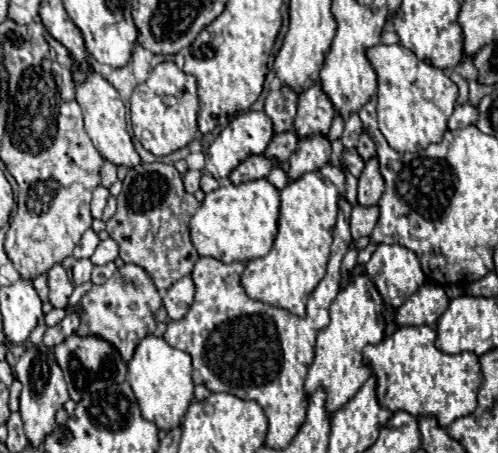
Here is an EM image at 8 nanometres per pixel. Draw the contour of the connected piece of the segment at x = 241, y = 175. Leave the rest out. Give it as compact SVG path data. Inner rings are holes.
M256 155L256 157L248 157L246 161L242 161L232 173L230 173L230 181L234 185L240 185L244 181L252 181L252 179L262 179L270 173L270 169L274 167L274 161L264 157L264 155Z

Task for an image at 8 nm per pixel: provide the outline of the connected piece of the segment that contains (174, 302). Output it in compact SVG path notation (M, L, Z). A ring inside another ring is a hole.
M182 277L178 283L174 283L164 293L164 307L168 311L168 317L174 321L182 319L194 301L194 293L194 281L190 277Z

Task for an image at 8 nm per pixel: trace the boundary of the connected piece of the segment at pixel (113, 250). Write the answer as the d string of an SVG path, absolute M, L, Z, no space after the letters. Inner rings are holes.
M106 239L106 241L100 241L100 245L92 253L90 261L94 265L106 265L106 263L114 261L116 257L118 257L118 243L114 239Z

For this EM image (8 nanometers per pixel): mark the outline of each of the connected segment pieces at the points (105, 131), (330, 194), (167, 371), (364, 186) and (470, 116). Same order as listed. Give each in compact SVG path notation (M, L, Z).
M94 69L86 73L86 79L82 83L74 83L74 89L76 89L76 101L82 107L82 115L84 115L84 131L88 133L88 137L92 139L100 155L112 161L114 165L126 165L126 167L138 165L140 157L126 129L126 109L120 99L120 93Z
M326 165L288 183L280 191L278 233L268 255L248 261L240 277L240 285L250 299L306 317L306 299L326 275L332 245L332 229L336 225L336 201L346 191L346 179L340 167Z
M146 335L128 361L128 383L132 385L132 391L138 399L142 417L156 423L158 429L170 431L182 423L182 417L194 397L190 355L170 347L162 337Z
M374 157L366 163L366 167L358 179L358 205L360 207L378 205L382 193L384 193L384 179L380 177L376 157Z
M470 103L466 105L456 105L454 113L448 119L448 129L462 129L468 125L474 125L478 119L478 111L476 107L472 107Z

